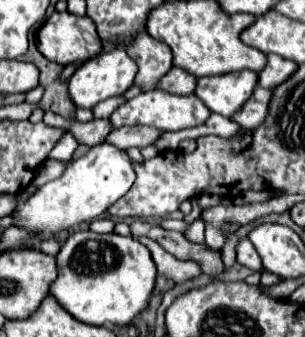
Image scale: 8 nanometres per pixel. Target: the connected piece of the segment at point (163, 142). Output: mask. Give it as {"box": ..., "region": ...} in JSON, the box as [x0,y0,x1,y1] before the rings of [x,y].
{"box":[154,130,186,152],"region":[[[180,130],[180,132],[162,132],[160,138],[154,142],[154,148],[156,148],[158,152],[168,150],[168,148],[178,148],[180,140],[184,140],[184,138],[186,138],[184,130]]]}

